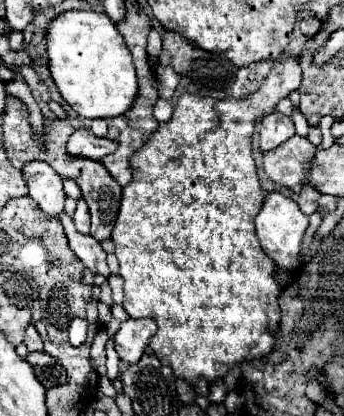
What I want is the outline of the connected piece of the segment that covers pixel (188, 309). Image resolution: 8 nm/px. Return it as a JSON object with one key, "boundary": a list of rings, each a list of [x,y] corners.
{"boundary":[[[288,56],[286,60],[274,64],[262,88],[248,100],[234,100],[234,98],[214,100],[214,98],[182,94],[174,108],[172,120],[166,124],[160,124],[160,128],[152,134],[152,138],[140,150],[136,150],[130,158],[132,182],[126,188],[122,188],[122,204],[120,204],[120,212],[116,218],[116,226],[110,236],[114,240],[114,254],[118,256],[118,262],[120,262],[118,272],[124,278],[124,308],[130,314],[130,318],[156,320],[158,330],[150,340],[150,348],[164,364],[168,364],[174,370],[176,378],[186,380],[190,386],[194,386],[200,378],[204,378],[208,384],[214,384],[230,372],[230,364],[234,362],[234,358],[252,360],[258,356],[266,356],[266,352],[270,352],[270,348],[274,346],[274,336],[278,334],[278,320],[282,316],[278,312],[278,296],[282,292],[282,286],[278,278],[278,266],[274,266],[270,256],[266,256],[266,252],[258,248],[258,238],[254,232],[254,216],[258,208],[262,206],[264,190],[260,186],[254,158],[252,158],[252,132],[254,132],[254,120],[258,116],[274,112],[278,100],[286,98],[292,90],[298,90],[300,82],[302,82],[302,68],[298,64],[298,56]]]}

